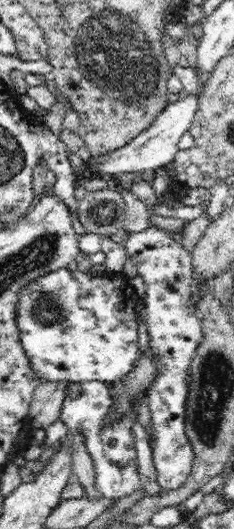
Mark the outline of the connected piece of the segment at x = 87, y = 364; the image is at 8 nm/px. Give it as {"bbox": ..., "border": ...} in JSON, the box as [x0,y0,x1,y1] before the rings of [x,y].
{"bbox":[17,268,141,385],"border":[[[64,268],[31,283],[24,291],[17,317],[21,340],[42,380],[96,380],[111,385],[134,369],[140,353],[137,305],[141,298],[127,277],[72,273]]]}

